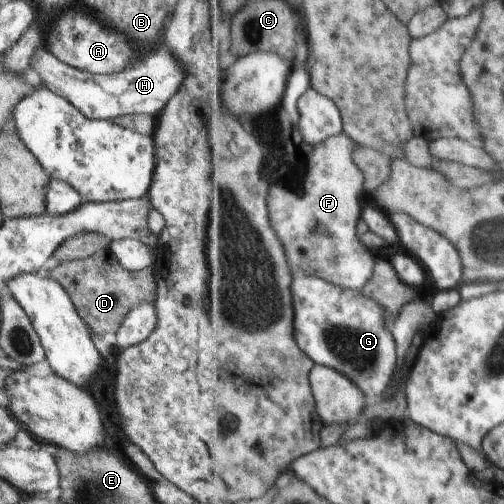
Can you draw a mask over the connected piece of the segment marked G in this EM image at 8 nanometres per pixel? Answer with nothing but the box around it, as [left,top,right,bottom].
[291,274,397,402]

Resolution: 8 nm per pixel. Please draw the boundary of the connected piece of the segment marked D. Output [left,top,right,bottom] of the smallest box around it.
[47,248,157,335]

